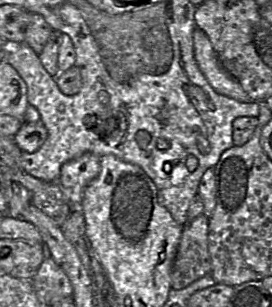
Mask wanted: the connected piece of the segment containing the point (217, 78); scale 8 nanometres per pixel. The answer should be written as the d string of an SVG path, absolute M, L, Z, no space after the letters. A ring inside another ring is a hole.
M198 27L193 32L193 45L199 69L216 92L240 102L253 102L240 83L222 67L208 36Z

